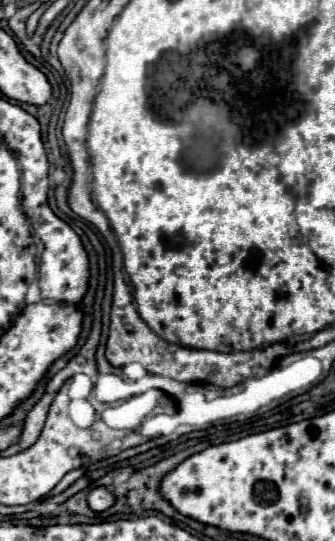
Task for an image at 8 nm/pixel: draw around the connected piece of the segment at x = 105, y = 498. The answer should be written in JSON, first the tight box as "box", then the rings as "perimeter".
{"box":[86,487,114,513],"perimeter":[[[96,487],[96,489],[88,491],[86,501],[88,501],[88,507],[92,511],[100,513],[100,511],[106,511],[114,505],[114,493],[108,487]]]}

